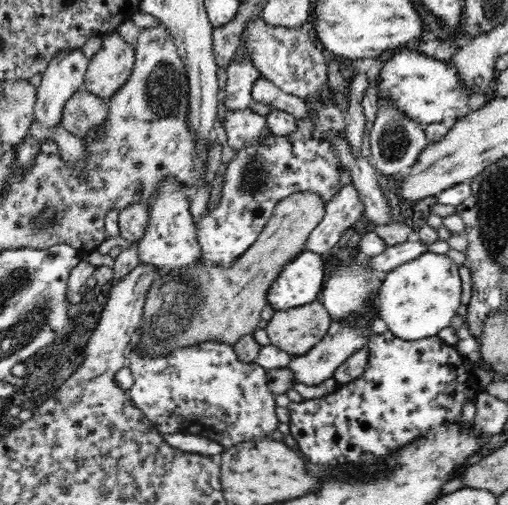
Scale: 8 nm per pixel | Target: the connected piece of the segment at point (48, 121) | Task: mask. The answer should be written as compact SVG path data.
M61 49L49 63L47 69L42 73L42 80L39 91L37 91L37 99L35 100L35 125L30 127L27 137L18 144L18 154L16 160L20 167L27 167L31 163L31 159L39 153L39 143L43 139L51 137L51 127L60 125L62 119L63 103L81 89L84 83L85 71L88 66L87 57L81 52L81 49Z

